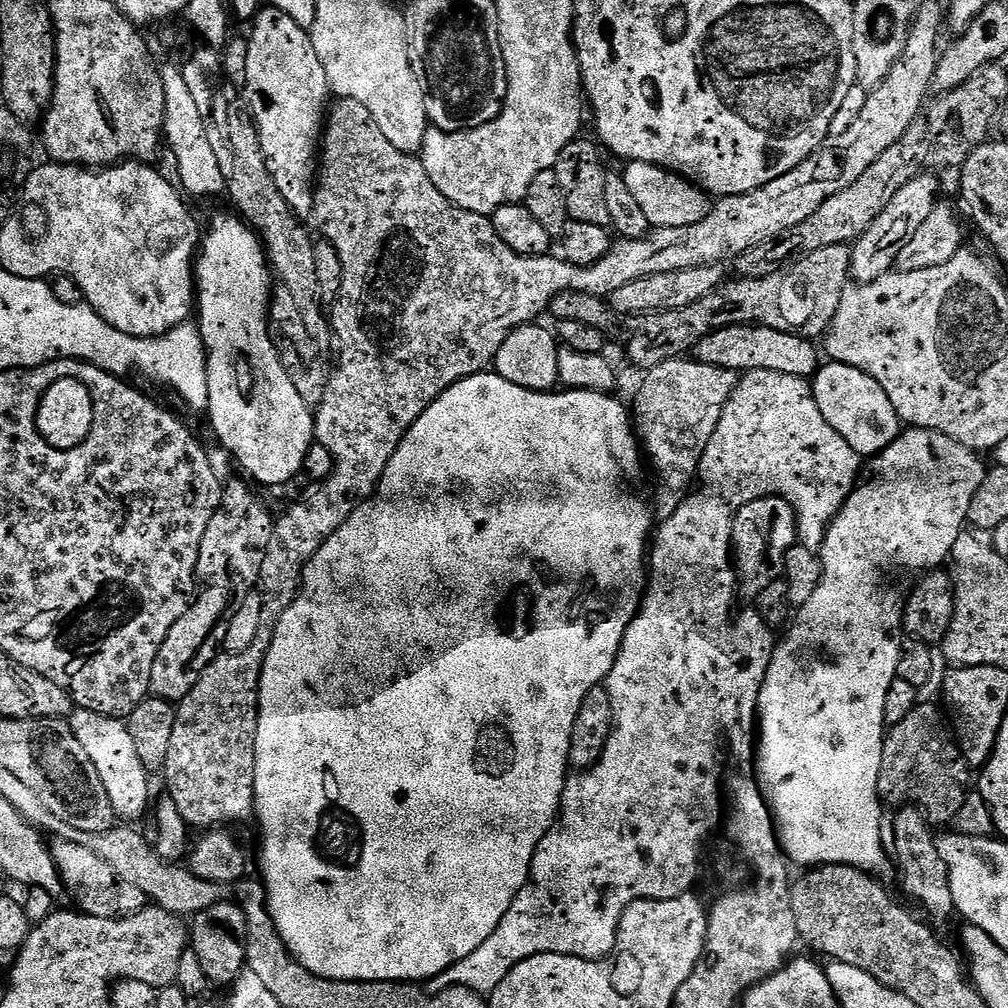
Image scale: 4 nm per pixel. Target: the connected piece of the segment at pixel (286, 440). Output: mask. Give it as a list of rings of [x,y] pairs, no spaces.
[[[239,215],[216,216],[212,220],[212,229],[205,231],[202,236],[202,243],[198,249],[198,259],[194,264],[194,300],[198,305],[198,327],[200,337],[204,340],[204,348],[208,353],[208,385],[210,394],[208,395],[208,407],[206,415],[212,419],[212,428],[216,431],[219,447],[225,449],[229,457],[234,458],[249,472],[249,477],[256,476],[257,480],[266,486],[280,486],[290,481],[296,474],[303,471],[304,459],[316,440],[316,417],[313,409],[308,409],[309,401],[298,383],[297,377],[293,375],[284,359],[281,358],[279,350],[276,348],[276,341],[270,335],[270,325],[268,322],[268,309],[270,307],[270,297],[274,291],[274,276],[270,271],[268,253],[262,243],[256,229]]]

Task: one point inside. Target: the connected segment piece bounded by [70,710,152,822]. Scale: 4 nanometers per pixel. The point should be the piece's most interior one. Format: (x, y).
(107, 739)

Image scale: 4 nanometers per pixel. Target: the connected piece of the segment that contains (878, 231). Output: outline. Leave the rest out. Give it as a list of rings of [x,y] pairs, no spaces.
[[[920,173],[898,190],[886,209],[882,210],[863,234],[856,238],[852,246],[850,276],[859,284],[872,282],[891,271],[902,248],[915,235],[923,221],[929,217],[938,203],[940,184],[935,173]]]

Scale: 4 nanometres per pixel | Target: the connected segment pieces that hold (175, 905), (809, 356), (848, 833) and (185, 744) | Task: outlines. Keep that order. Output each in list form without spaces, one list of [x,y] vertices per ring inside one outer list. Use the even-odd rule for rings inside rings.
[[[116,826],[111,829],[110,834],[89,835],[86,843],[107,856],[112,865],[118,870],[122,870],[122,874],[126,874],[126,878],[130,878],[130,882],[142,886],[142,894],[146,894],[155,907],[170,910],[181,918],[191,918],[197,912],[213,908],[222,899],[221,885],[198,878],[187,867],[173,867],[169,861],[160,857],[155,850],[153,841],[149,837],[147,840],[136,829],[136,826]]]
[[[757,324],[726,326],[716,332],[708,332],[694,350],[695,359],[703,364],[713,364],[737,374],[754,370],[770,370],[778,374],[790,374],[803,380],[814,377],[818,369],[816,348],[807,336],[790,334],[782,330],[770,330]]]
[[[905,427],[892,445],[881,453],[871,457],[866,472],[872,477],[868,481],[857,483],[846,502],[840,508],[840,513],[832,519],[827,532],[819,541],[818,555],[824,573],[820,579],[818,590],[805,604],[799,605],[794,619],[791,621],[784,641],[777,643],[772,649],[772,661],[766,670],[766,678],[760,691],[760,710],[758,713],[758,756],[760,752],[760,772],[758,779],[760,788],[764,791],[764,799],[776,822],[780,847],[793,865],[801,864],[804,870],[816,869],[825,864],[845,864],[860,868],[864,872],[883,874],[890,868],[890,856],[884,853],[884,812],[880,791],[878,790],[878,774],[882,770],[882,750],[886,725],[884,722],[884,707],[886,706],[886,690],[890,690],[890,682],[898,679],[896,671],[900,661],[900,641],[902,639],[902,621],[905,610],[905,593],[900,593],[896,585],[896,571],[899,568],[924,568],[936,570],[941,567],[943,560],[947,561],[956,547],[958,538],[968,524],[968,511],[984,481],[986,464],[971,448],[962,446],[954,438],[941,432],[931,432],[928,428]]]
[[[261,635],[259,640],[241,652],[221,651],[219,656],[206,666],[202,678],[176,704],[174,738],[170,738],[170,754],[162,776],[168,779],[167,795],[178,806],[178,814],[186,818],[189,829],[209,830],[217,826],[232,826],[239,820],[252,820],[256,806],[254,794],[254,758],[256,757],[256,735],[260,717],[260,679],[264,669],[264,659],[268,657],[271,635]]]

